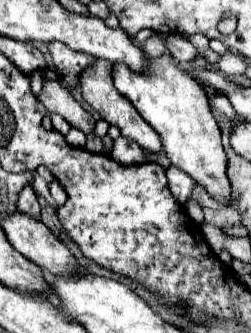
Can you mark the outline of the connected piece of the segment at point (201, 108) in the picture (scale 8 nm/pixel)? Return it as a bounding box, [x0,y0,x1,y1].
[114,52,232,204]

